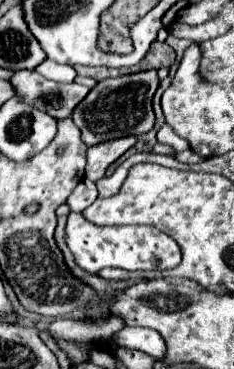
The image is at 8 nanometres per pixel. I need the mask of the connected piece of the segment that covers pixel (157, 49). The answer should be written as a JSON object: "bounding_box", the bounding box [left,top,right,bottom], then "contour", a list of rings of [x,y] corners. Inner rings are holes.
{"bounding_box":[108,40,174,78],"contour":[[[156,40],[156,42],[153,42],[152,46],[150,46],[150,52],[148,52],[148,54],[144,56],[144,59],[138,65],[135,65],[130,68],[108,69],[111,70],[112,73],[112,76],[110,78],[115,78],[116,76],[123,75],[123,69],[126,69],[126,71],[128,71],[128,73],[126,72],[125,74],[131,74],[146,71],[149,69],[158,70],[158,68],[162,68],[162,66],[172,66],[172,62],[174,62],[174,49],[169,46],[166,42],[158,42],[158,40]],[[168,50],[172,50],[170,62],[168,62]]]}

